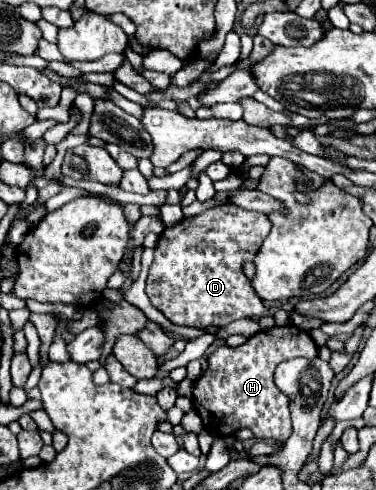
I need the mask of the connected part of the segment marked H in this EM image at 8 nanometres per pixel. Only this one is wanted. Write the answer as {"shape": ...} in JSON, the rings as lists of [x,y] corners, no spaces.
{"shape":[[[274,326],[268,330],[260,330],[258,334],[250,336],[242,346],[230,348],[222,344],[208,356],[208,368],[194,380],[192,384],[192,404],[194,410],[200,414],[204,430],[208,430],[214,436],[234,436],[242,428],[250,428],[256,438],[268,438],[268,440],[278,440],[284,442],[292,434],[292,424],[290,424],[290,410],[288,410],[288,396],[280,392],[274,384],[274,370],[278,362],[290,360],[290,358],[308,358],[314,360],[318,358],[318,346],[312,340],[312,336],[296,326]]]}

